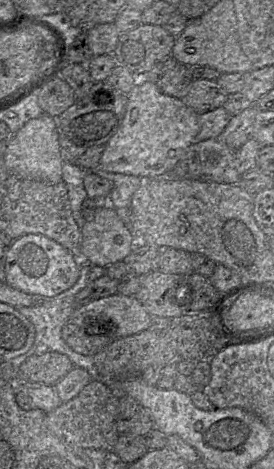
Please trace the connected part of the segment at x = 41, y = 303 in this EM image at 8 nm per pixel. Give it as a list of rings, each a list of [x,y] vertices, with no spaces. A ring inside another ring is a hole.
[[[81,265],[80,277],[76,284],[70,289],[55,297],[38,297],[36,304],[30,307],[21,307],[19,308],[19,311],[33,324],[36,332],[34,345],[26,353],[27,358],[34,354],[43,355],[48,352],[58,352],[66,355],[75,367],[86,370],[90,374],[92,379],[96,379],[99,378],[99,374],[95,365],[94,357],[75,352],[71,347],[67,345],[62,337],[62,330],[64,326],[70,322],[73,312],[78,307],[78,305],[76,304],[77,294],[81,290],[85,289],[89,283],[94,282],[95,280],[106,274],[106,268],[100,266],[92,266],[88,278],[89,270],[90,268],[87,265]]]

